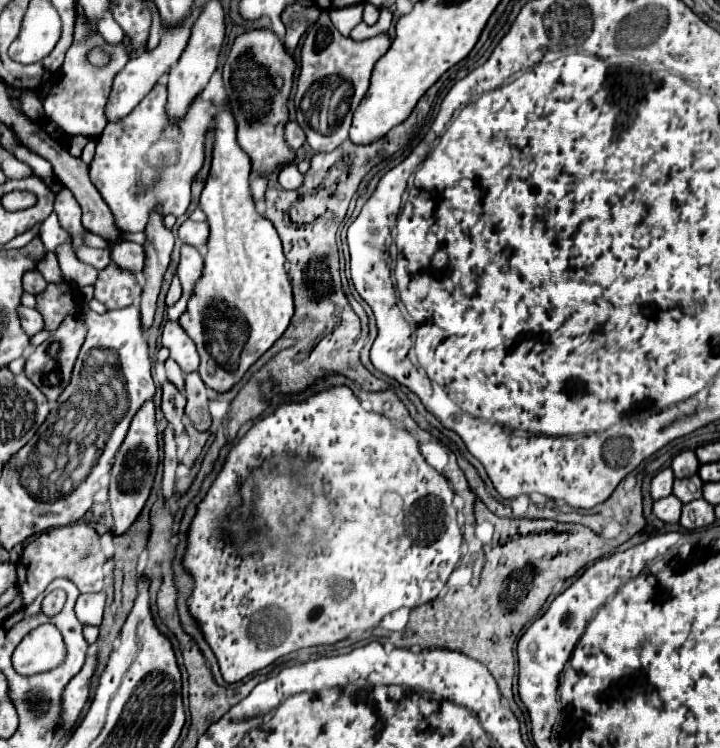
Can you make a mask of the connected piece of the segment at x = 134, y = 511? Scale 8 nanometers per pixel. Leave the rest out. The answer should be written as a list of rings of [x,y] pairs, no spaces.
[[[149,399],[141,411],[131,421],[131,427],[127,431],[127,437],[115,457],[113,469],[111,469],[111,479],[109,479],[109,505],[111,505],[111,515],[115,521],[115,533],[123,535],[133,521],[139,517],[145,501],[151,495],[151,487],[157,475],[157,465],[159,465],[159,443],[157,443],[157,421],[155,421],[155,405],[153,399]]]

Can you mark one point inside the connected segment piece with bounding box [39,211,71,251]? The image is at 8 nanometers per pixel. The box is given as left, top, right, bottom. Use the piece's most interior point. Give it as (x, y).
(52, 234)

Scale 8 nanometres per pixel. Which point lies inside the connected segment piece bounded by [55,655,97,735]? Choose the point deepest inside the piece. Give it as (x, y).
(76, 694)

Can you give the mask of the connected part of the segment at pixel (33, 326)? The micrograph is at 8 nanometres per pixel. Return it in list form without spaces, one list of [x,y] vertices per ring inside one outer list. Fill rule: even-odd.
[[[23,307],[19,309],[19,315],[21,315],[21,325],[23,325],[23,331],[31,337],[39,331],[43,331],[43,319],[41,319],[41,313],[37,309],[29,309],[29,307]]]

